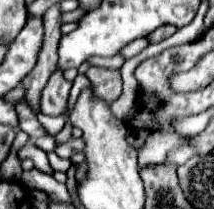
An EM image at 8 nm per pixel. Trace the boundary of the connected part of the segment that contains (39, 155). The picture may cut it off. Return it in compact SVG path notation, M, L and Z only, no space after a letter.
M29 142L27 146L23 146L23 148L17 152L17 156L19 156L21 160L25 160L25 158L33 160L37 170L41 170L41 172L47 172L47 174L53 174L51 166L49 166L49 160L47 160L47 154L45 154L41 148L37 148L35 144L31 144L31 142Z

